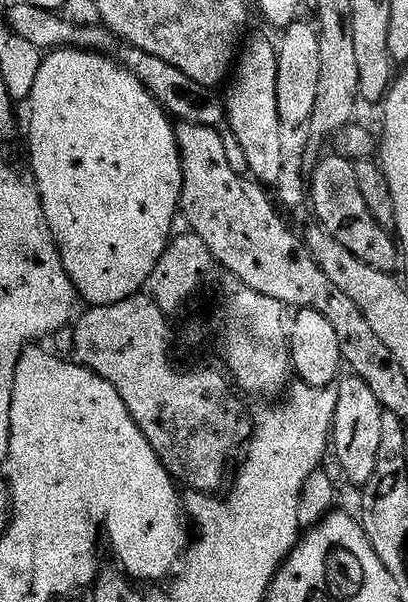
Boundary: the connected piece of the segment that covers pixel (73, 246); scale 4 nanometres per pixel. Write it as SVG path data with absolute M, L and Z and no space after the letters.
M65 48L45 53L38 68L38 80L34 80L30 105L32 105L32 115L28 118L28 154L32 157L30 174L40 192L40 203L44 205L48 227L54 236L57 248L60 249L62 264L72 280L75 293L81 299L84 297L89 307L118 303L141 293L149 285L158 260L168 249L169 241L174 234L172 221L178 218L180 210L182 160L173 119L160 105L159 98L145 86L137 74L132 73L115 57L103 52L93 52L88 48Z

